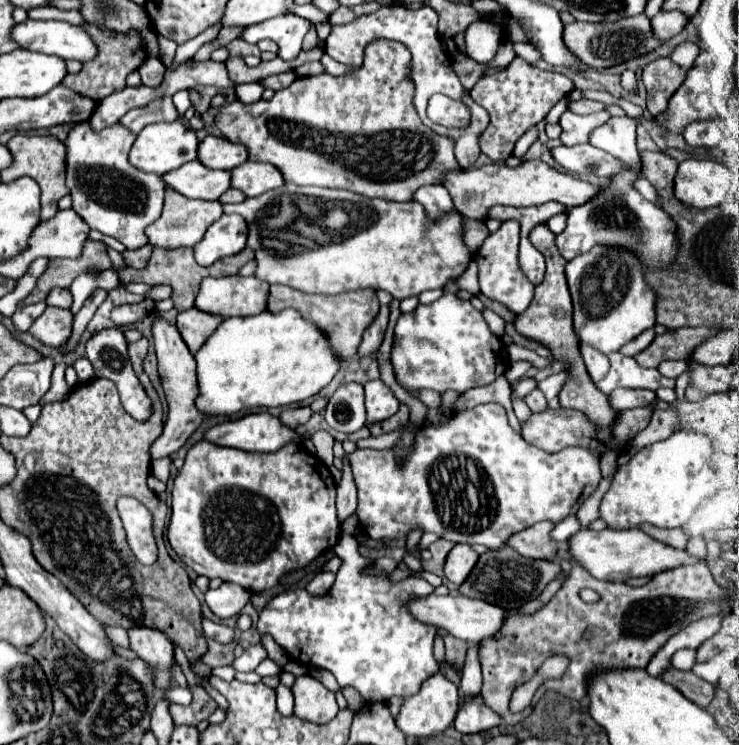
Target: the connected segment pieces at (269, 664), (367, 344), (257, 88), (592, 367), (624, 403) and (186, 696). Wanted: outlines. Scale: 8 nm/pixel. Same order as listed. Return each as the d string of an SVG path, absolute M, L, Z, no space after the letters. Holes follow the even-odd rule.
M270 658L264 659L255 669L255 672L261 677L279 675L282 671L283 668Z
M380 307L380 313L378 313L376 321L364 333L364 339L362 339L360 349L358 349L360 357L368 357L368 355L378 353L378 349L382 345L382 339L384 339L386 325L388 325L388 307Z
M246 83L246 85L236 85L236 99L244 103L254 103L260 101L264 87L260 83Z
M580 345L580 353L582 353L582 359L586 363L586 369L588 369L588 375L592 377L594 383L602 381L604 375L608 373L608 357L588 345Z
M616 389L610 395L610 405L616 411L622 409L634 409L634 407L648 407L652 405L656 393L646 391L646 389Z
M169 688L165 692L165 699L170 704L189 705L192 701L192 694L188 688ZM178 693L178 695L176 695Z

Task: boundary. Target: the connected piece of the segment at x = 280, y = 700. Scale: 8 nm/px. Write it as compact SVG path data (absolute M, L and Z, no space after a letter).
M284 685L276 687L276 705L278 705L280 715L284 715L284 717L294 713L294 697L288 687L284 687Z

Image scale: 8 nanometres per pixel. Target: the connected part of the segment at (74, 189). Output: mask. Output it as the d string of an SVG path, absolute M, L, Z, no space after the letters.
M78 123L64 141L68 149L66 185L74 201L74 211L90 225L90 229L116 237L126 249L138 249L148 243L146 227L160 217L164 205L162 177L138 171L128 163L128 151L134 139L136 135L118 123L102 131L92 131L88 123Z

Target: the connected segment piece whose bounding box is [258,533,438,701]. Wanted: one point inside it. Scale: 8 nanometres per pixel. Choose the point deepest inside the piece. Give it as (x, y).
(361, 631)

